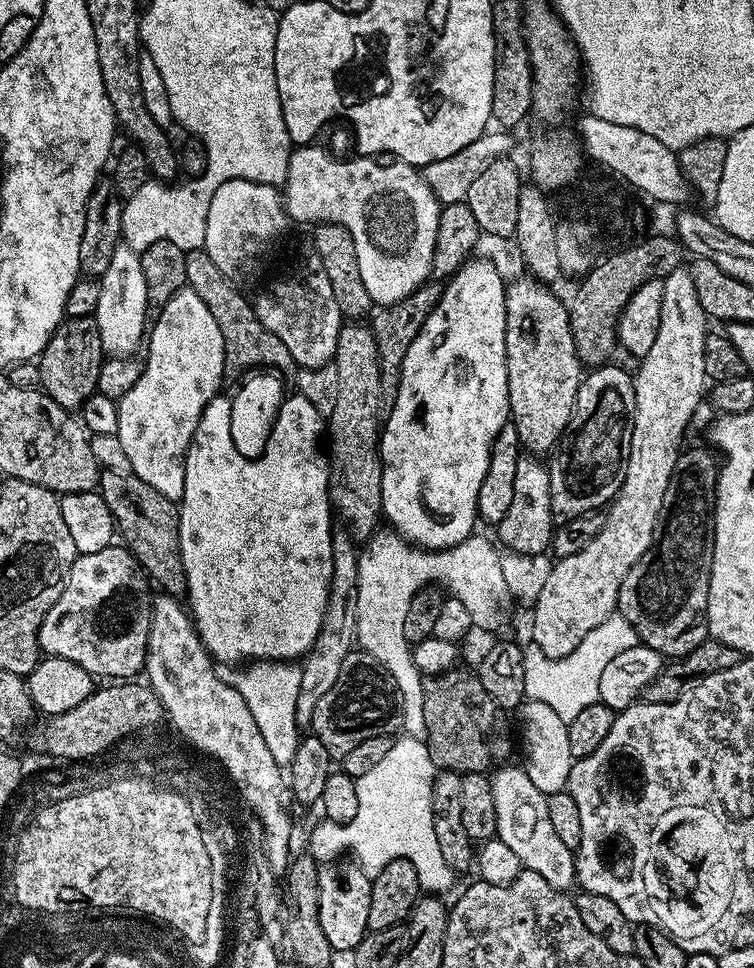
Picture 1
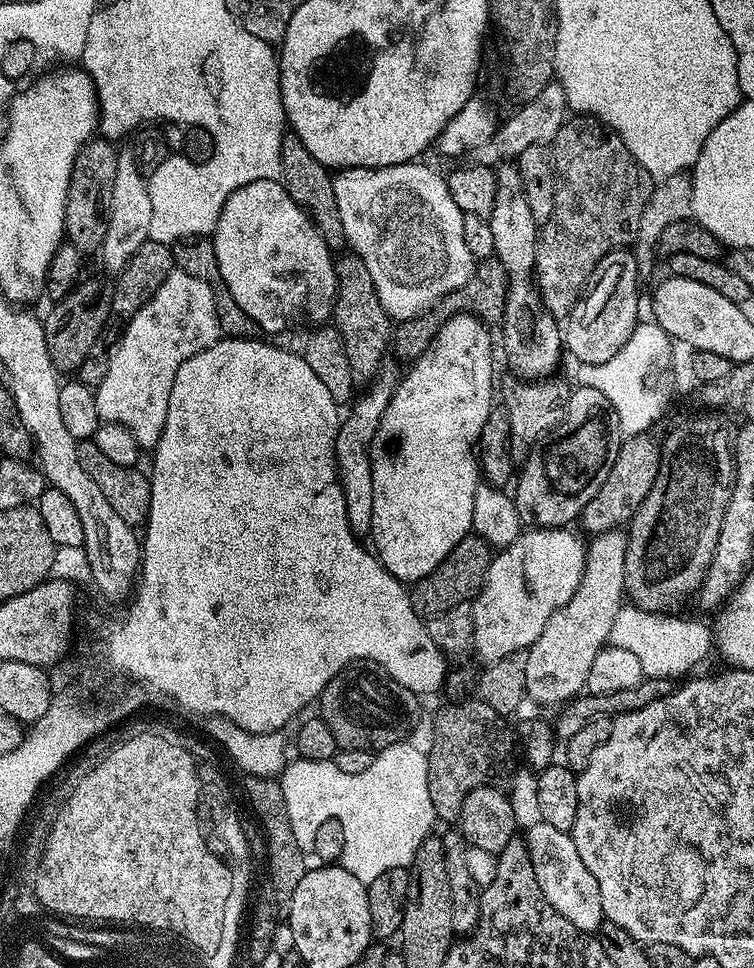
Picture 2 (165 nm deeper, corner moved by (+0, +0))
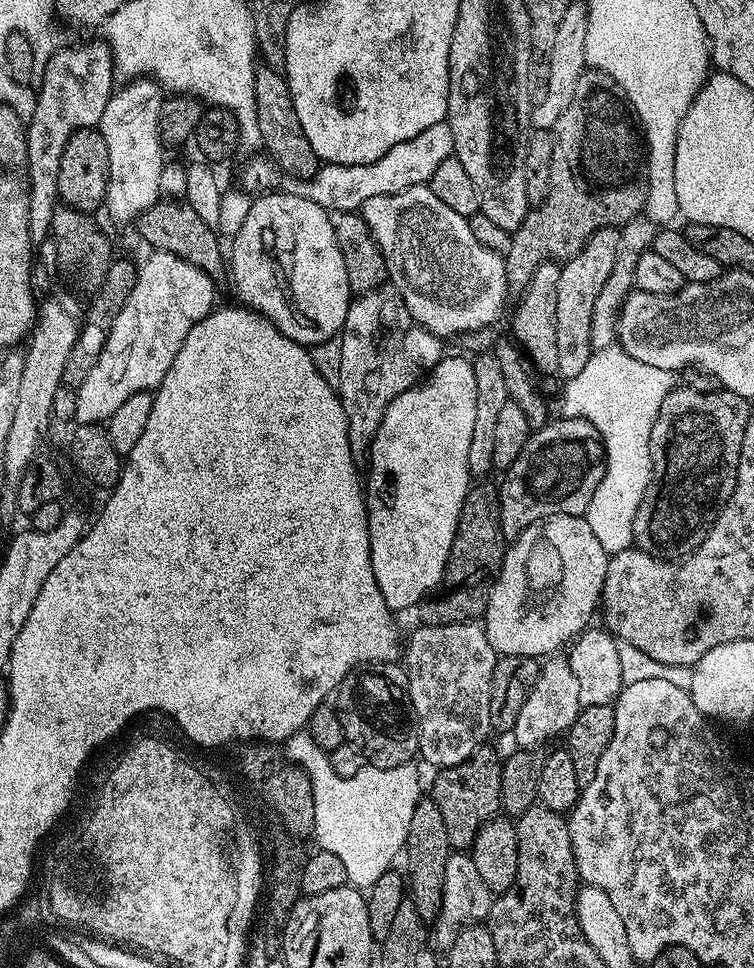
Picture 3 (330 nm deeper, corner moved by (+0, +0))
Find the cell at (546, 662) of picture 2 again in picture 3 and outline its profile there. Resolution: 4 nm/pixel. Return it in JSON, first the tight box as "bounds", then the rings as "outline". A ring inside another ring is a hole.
{"bounds":[512,654,581,750],"outline":[[[560,654],[545,659],[540,665],[540,673],[526,702],[522,702],[518,722],[514,722],[512,727],[518,748],[536,750],[544,746],[540,744],[554,739],[555,736],[563,737],[574,722],[574,718],[578,718],[581,707],[578,698],[578,678],[574,676],[574,670],[568,659]]]}

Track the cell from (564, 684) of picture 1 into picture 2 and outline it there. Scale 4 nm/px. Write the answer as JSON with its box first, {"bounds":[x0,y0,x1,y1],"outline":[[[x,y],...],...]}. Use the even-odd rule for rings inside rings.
{"bounds":[608,603,714,678],"outline":[[[625,603],[614,618],[614,626],[610,626],[608,644],[613,648],[630,650],[642,662],[645,677],[677,678],[687,677],[695,664],[700,664],[714,648],[714,632],[700,620],[679,620],[676,614],[647,612],[637,608],[635,604]]]}

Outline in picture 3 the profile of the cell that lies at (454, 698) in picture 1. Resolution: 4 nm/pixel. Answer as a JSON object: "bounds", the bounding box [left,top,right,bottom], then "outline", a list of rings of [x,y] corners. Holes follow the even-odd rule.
{"bounds":[430,746,504,853],"outline":[[[483,746],[460,765],[441,768],[435,773],[430,798],[438,806],[446,821],[446,838],[449,849],[467,853],[471,849],[478,830],[501,811],[500,791],[504,769],[495,747]]]}

